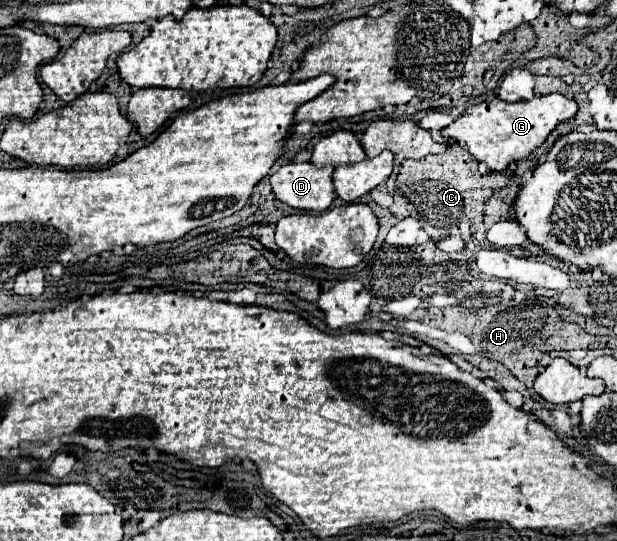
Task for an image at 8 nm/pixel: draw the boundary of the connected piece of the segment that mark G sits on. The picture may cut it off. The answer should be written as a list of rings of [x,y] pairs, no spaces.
[[[562,93],[536,95],[532,101],[516,103],[492,97],[470,107],[452,125],[444,127],[442,135],[458,141],[462,147],[468,147],[470,155],[486,163],[492,171],[504,171],[512,161],[532,159],[534,149],[546,141],[546,137],[556,129],[556,125],[566,119],[572,119],[576,113],[576,101],[564,97]]]

